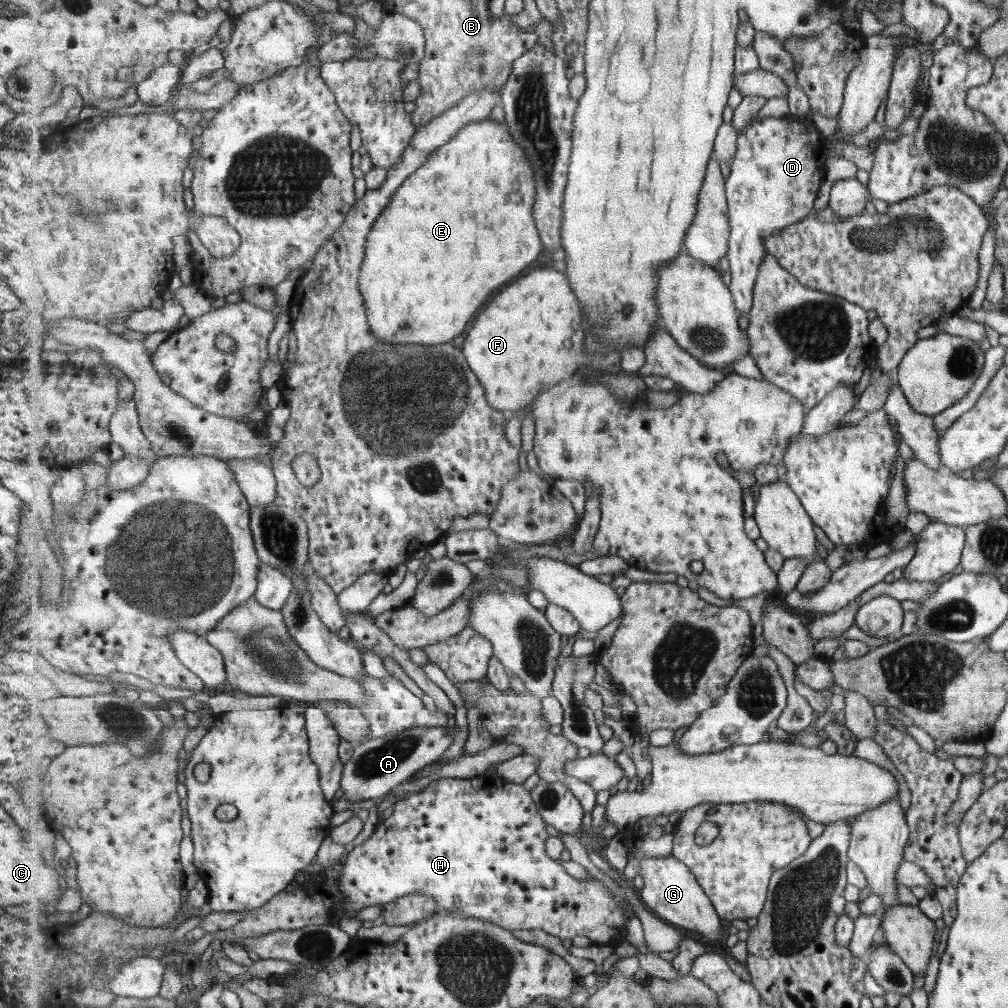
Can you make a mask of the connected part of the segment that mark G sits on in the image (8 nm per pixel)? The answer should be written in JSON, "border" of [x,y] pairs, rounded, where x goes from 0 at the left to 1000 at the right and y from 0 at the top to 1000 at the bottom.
{"border":[[[668,847],[666,849],[631,849],[636,868],[633,872],[632,886],[641,895],[642,901],[648,903],[656,912],[676,921],[681,927],[688,923],[696,927],[705,936],[719,932],[721,917],[713,909],[706,893],[693,877],[689,867]]]}

